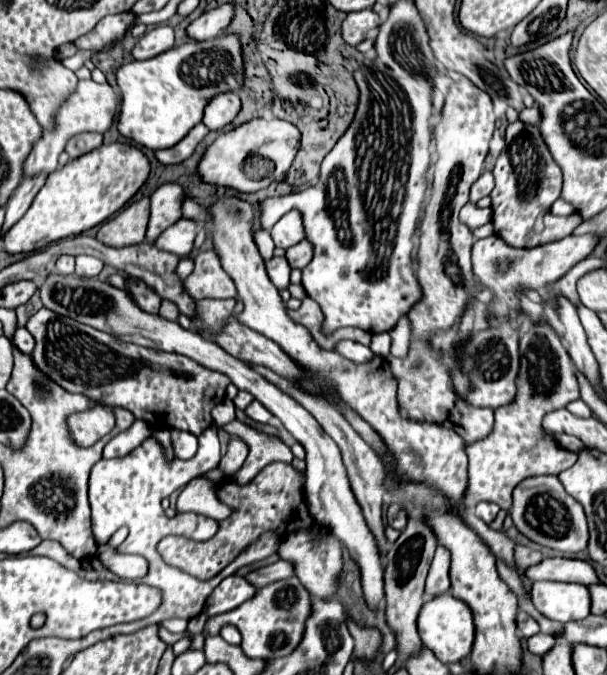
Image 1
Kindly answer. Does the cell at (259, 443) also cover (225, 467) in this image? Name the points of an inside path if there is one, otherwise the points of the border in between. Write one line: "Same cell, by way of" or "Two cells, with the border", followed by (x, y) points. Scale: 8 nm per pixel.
Two cells, with the border (226, 476), (232, 476), (236, 471), (239, 471), (249, 453), (247, 443), (234, 438)

